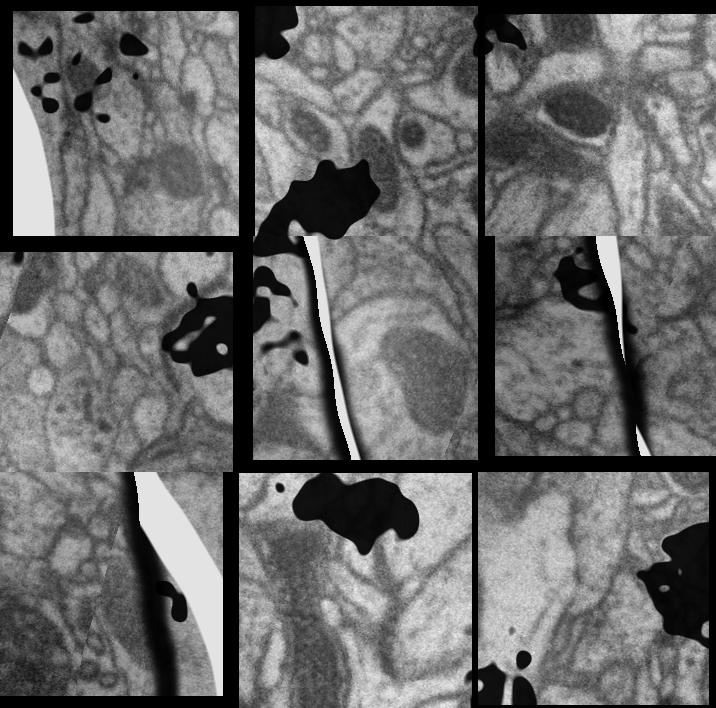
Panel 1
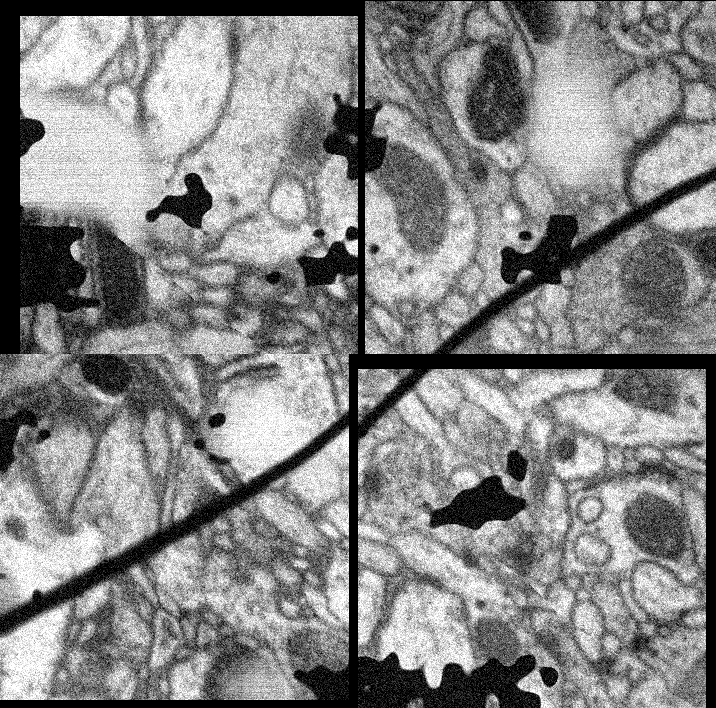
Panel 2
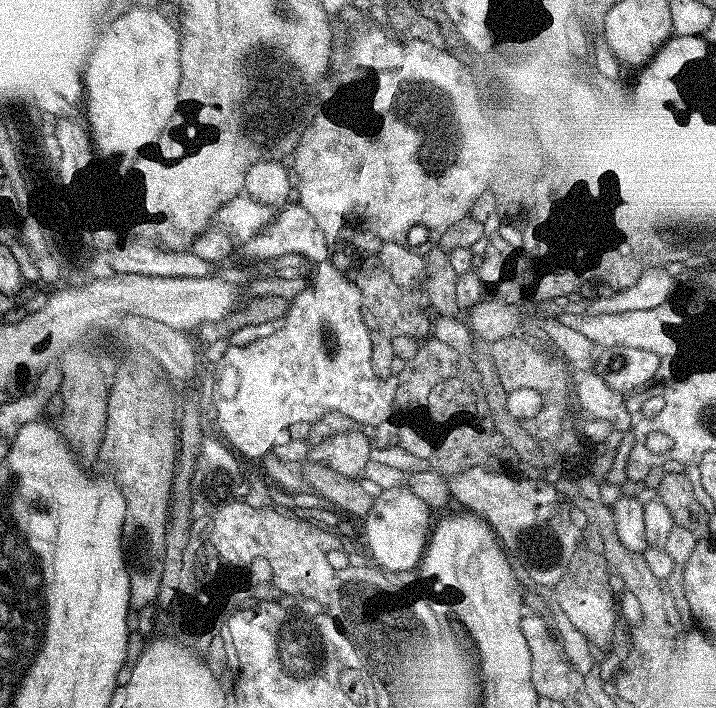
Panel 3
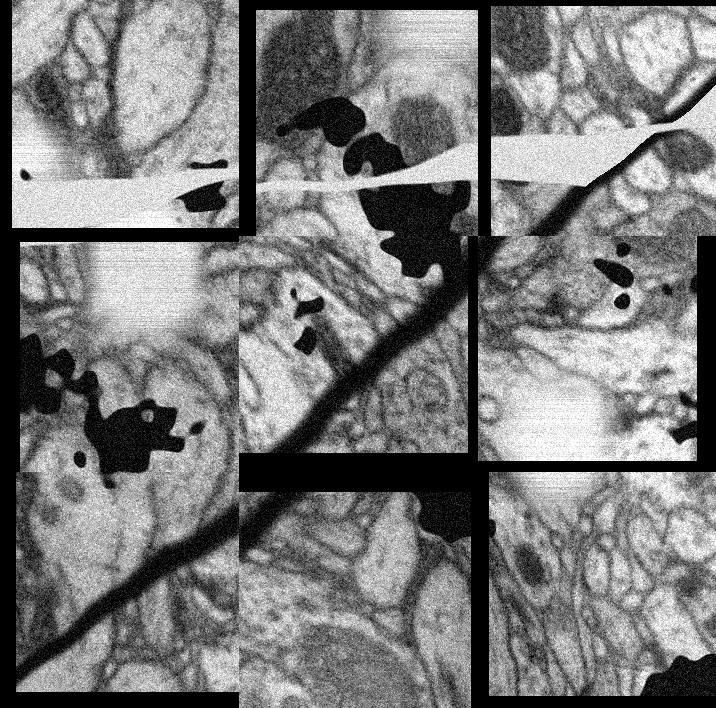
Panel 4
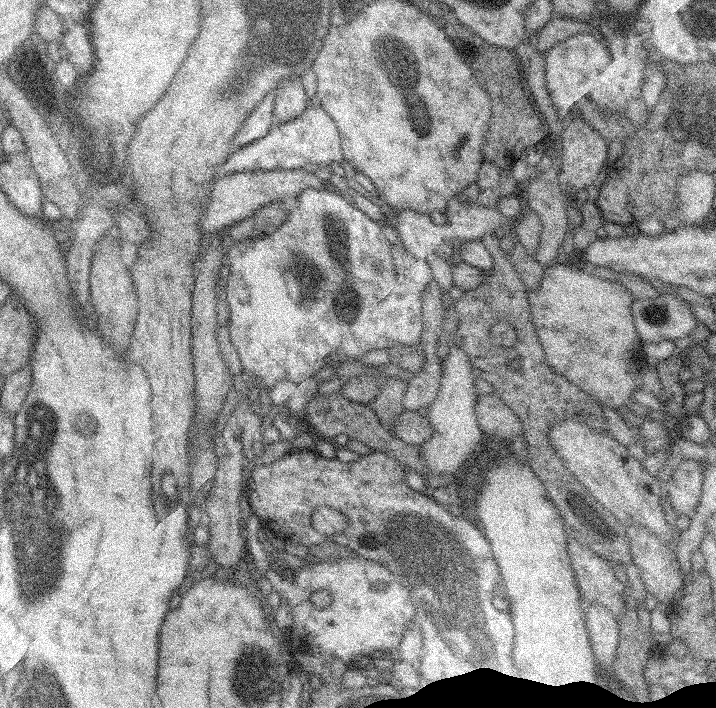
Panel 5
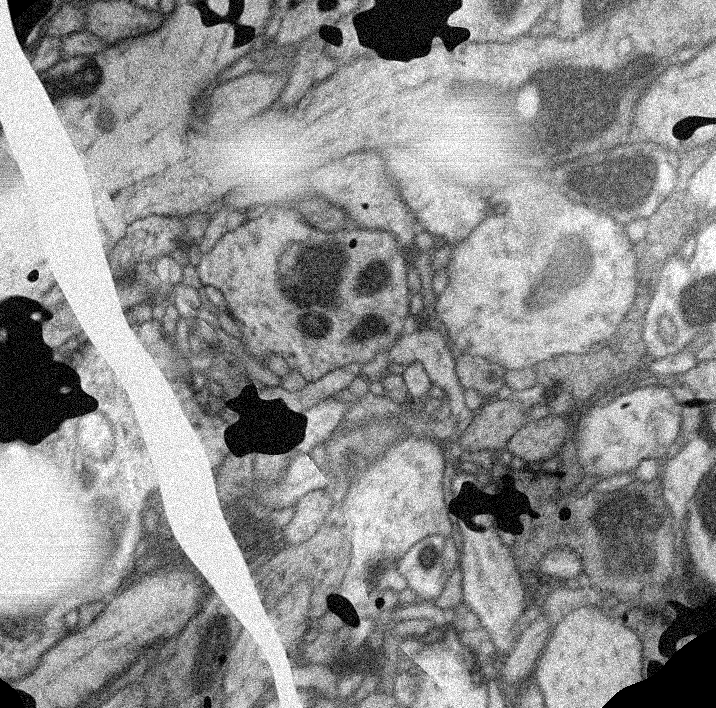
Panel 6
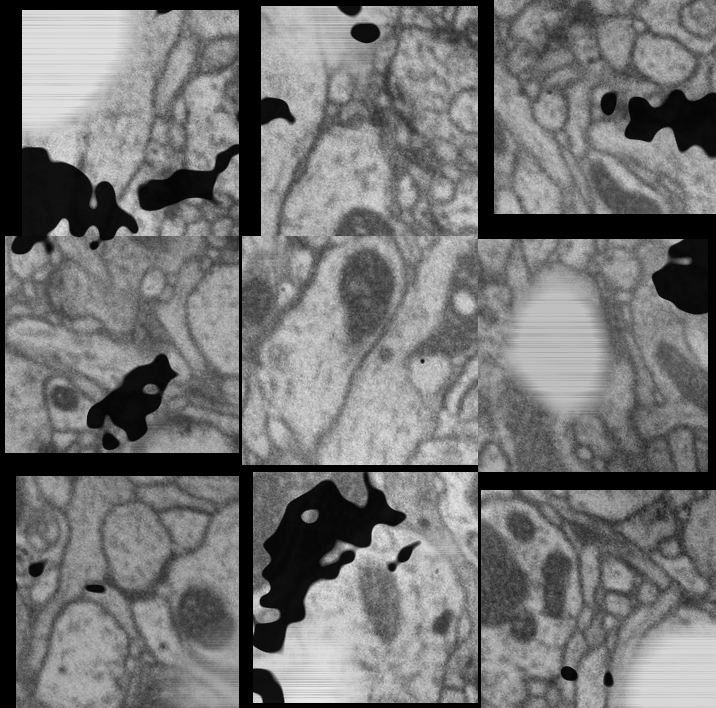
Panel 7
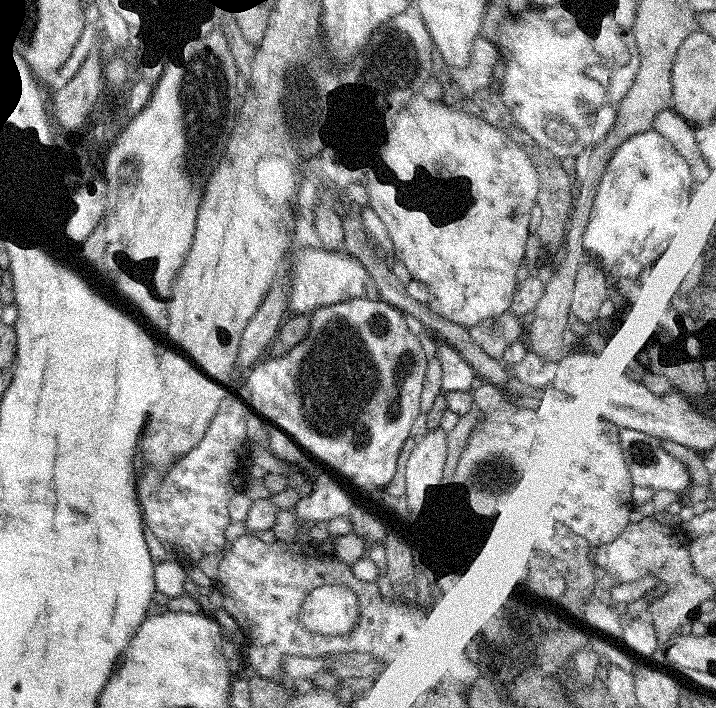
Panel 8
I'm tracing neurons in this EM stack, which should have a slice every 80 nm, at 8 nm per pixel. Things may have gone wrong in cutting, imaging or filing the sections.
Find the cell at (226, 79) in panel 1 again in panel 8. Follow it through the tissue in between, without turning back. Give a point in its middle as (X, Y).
(709, 552)

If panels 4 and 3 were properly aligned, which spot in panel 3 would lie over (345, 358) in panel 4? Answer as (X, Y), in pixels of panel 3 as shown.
(336, 329)

